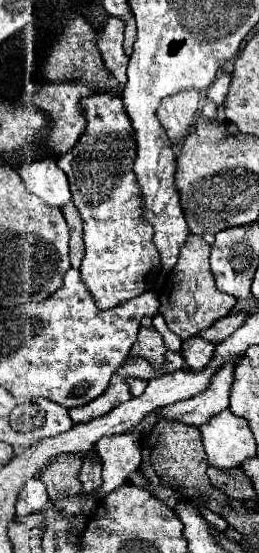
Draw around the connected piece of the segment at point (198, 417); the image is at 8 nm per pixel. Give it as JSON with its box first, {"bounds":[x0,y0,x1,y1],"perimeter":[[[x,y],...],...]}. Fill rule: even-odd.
{"bounds":[133,363,235,435],"perimeter":[[[227,363],[227,367],[223,367],[223,371],[219,371],[219,375],[215,375],[215,379],[211,379],[211,387],[207,391],[203,391],[203,395],[195,395],[191,399],[185,399],[185,401],[179,401],[179,403],[153,411],[147,419],[143,419],[141,427],[137,427],[133,433],[135,435],[145,433],[155,423],[159,413],[163,413],[165,417],[171,417],[175,421],[181,421],[185,425],[193,425],[193,427],[205,425],[213,415],[217,415],[229,407],[229,387],[233,383],[233,365],[235,363]]]}

